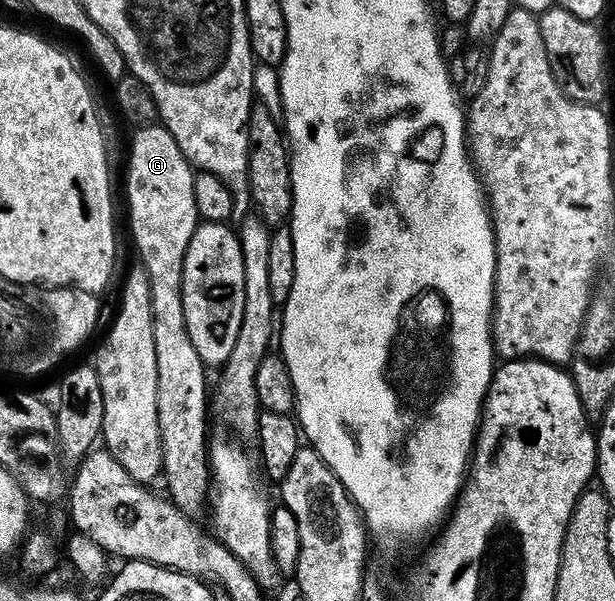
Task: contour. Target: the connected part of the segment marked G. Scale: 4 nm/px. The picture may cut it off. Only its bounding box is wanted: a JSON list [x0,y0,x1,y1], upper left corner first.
[129,124,211,515]

